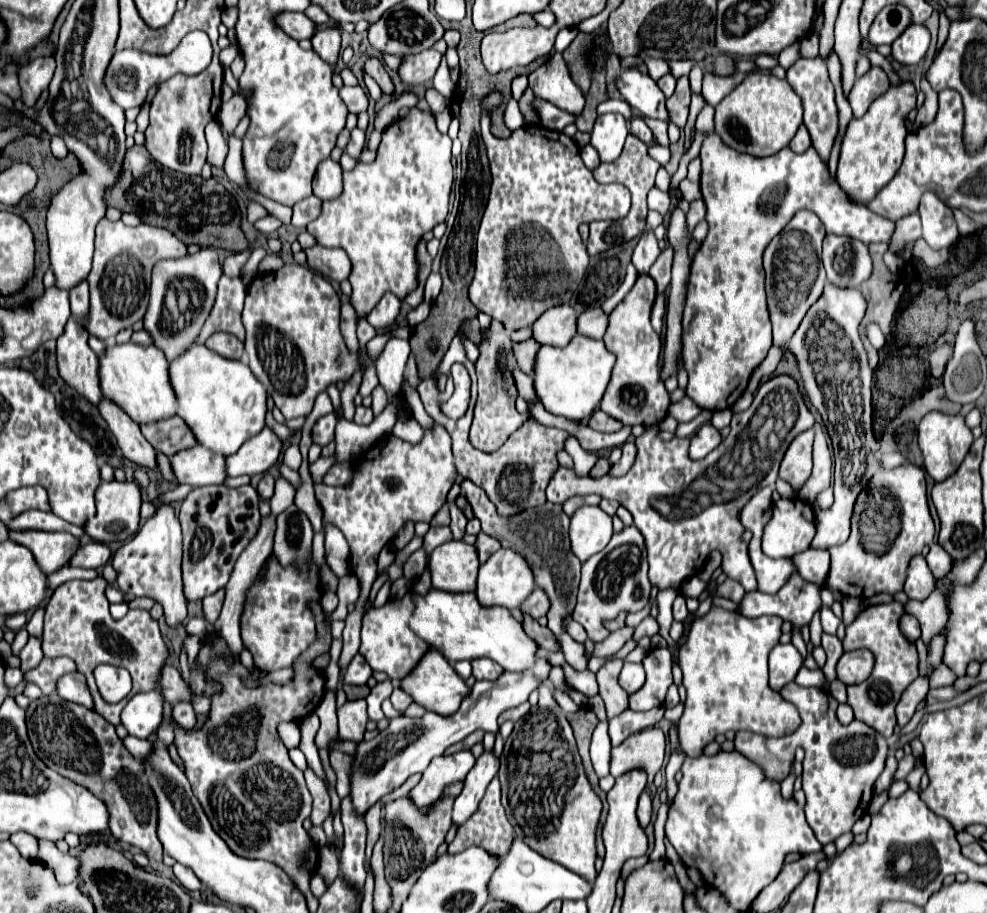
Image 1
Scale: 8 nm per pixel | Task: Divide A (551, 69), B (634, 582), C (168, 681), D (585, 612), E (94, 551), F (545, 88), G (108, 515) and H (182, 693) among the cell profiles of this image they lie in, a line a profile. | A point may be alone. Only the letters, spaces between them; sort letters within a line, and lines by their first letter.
A F
B D
C H
E
G

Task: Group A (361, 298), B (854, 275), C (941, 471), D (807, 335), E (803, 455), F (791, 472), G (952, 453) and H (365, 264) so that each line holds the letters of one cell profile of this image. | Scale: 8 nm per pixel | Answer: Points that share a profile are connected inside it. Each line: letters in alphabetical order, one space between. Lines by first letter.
A H
B
C G
D
E F

